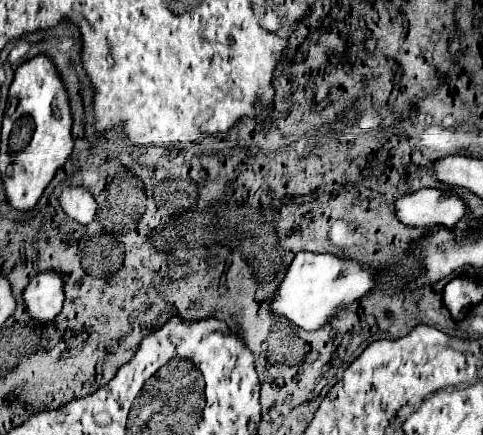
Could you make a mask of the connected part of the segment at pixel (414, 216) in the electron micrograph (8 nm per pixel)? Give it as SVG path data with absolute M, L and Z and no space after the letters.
M419 189L395 199L395 215L411 227L433 227L439 223L455 227L465 213L465 201L453 191Z

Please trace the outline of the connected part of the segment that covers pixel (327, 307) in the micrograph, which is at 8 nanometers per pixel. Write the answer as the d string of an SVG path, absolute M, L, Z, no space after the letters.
M299 251L295 253L291 265L287 267L281 283L269 297L269 309L277 315L283 315L285 319L293 321L305 331L315 331L319 327L325 327L341 309L345 309L351 301L359 301L369 293L369 289L375 285L371 271L363 269L355 261L339 259L331 253L311 253L311 251Z

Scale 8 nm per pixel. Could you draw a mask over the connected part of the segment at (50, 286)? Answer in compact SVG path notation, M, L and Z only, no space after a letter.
M49 269L35 275L27 285L23 299L29 307L33 323L47 323L55 319L65 301L61 271Z

